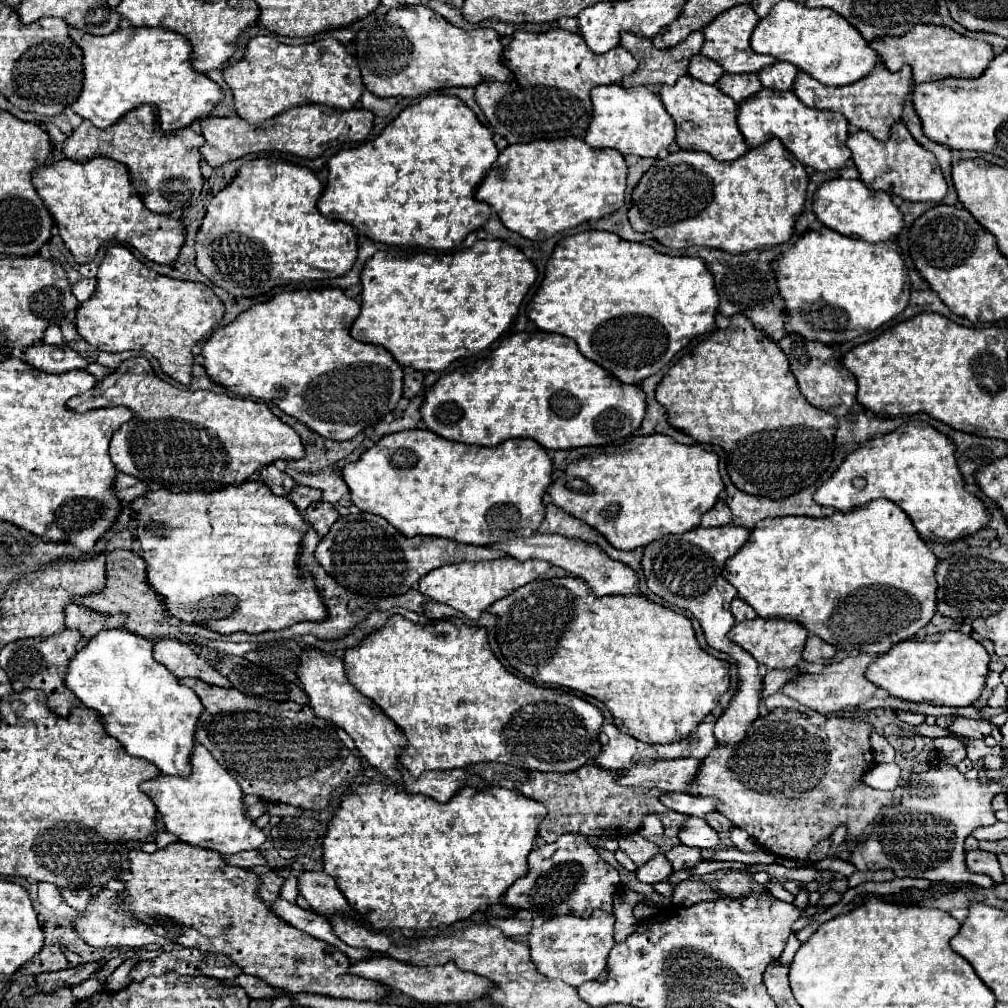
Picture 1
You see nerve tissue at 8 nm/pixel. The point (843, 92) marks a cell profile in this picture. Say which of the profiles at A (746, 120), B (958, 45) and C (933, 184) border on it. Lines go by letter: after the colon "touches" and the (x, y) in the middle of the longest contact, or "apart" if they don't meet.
A: touches (820, 109)
B: touches (899, 69)
C: touches (880, 139)

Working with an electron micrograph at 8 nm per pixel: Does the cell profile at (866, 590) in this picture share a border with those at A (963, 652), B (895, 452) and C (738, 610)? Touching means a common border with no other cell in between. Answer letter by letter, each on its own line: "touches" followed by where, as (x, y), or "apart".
A: touches (896, 643)
B: touches (898, 507)
C: touches (749, 604)

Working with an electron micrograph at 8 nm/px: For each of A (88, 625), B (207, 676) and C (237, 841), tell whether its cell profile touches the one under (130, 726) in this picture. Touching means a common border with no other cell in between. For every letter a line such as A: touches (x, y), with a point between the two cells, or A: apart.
A: touches (107, 629)
B: touches (163, 663)
C: touches (190, 765)

